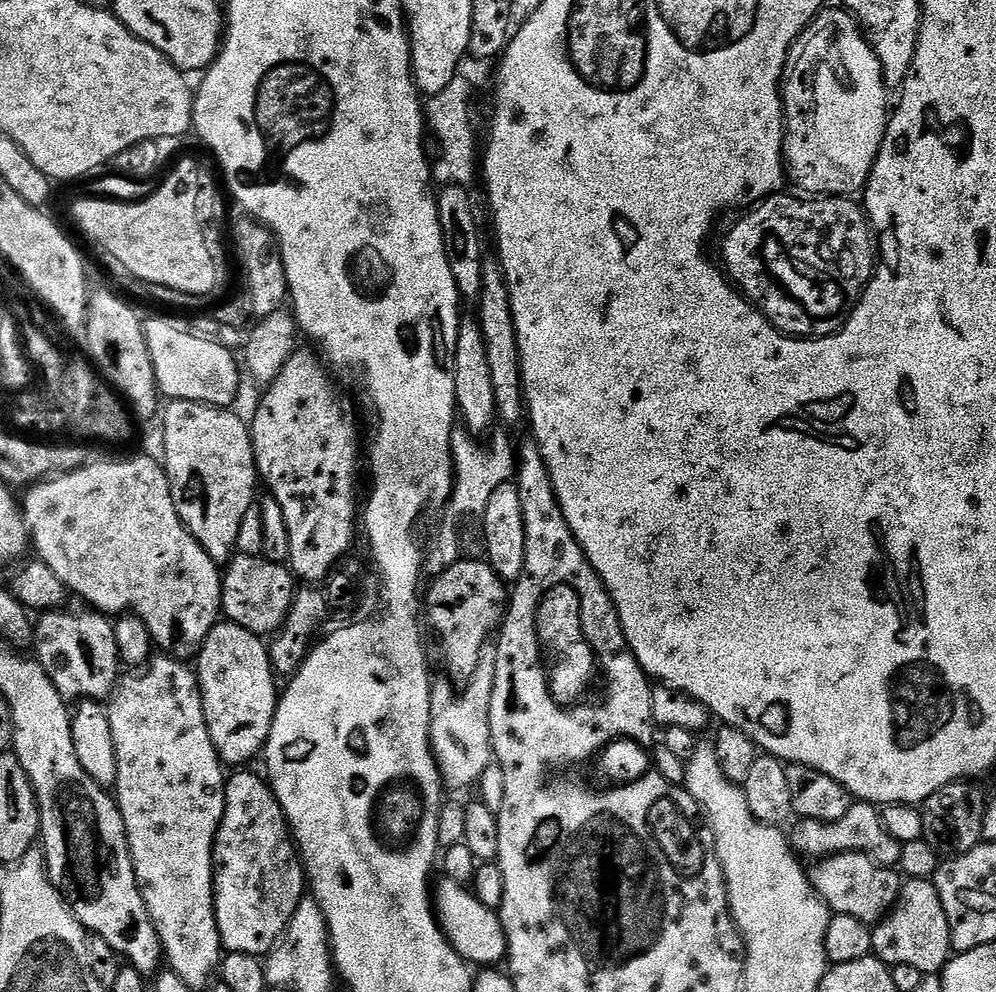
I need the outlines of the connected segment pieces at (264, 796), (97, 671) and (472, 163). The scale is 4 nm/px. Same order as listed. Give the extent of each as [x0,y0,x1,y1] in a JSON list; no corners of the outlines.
[[212,770,306,958],[34,610,122,702],[425,74,478,187]]

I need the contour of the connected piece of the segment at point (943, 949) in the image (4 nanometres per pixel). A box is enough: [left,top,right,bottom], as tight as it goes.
[872,880,953,974]

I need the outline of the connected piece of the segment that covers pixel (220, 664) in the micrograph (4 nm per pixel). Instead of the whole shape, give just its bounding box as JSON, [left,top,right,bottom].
[194,622,278,766]

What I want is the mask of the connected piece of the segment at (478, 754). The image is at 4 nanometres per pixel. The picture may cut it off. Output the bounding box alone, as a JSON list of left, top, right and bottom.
[430,650,496,789]

